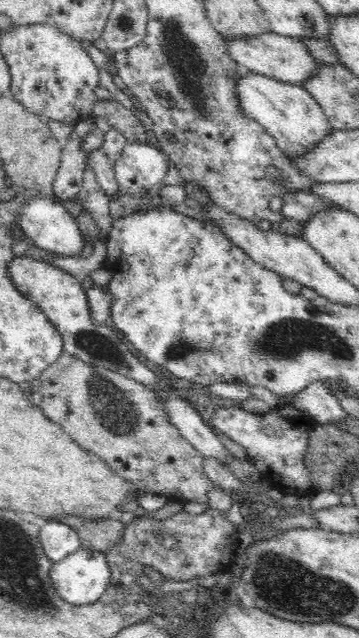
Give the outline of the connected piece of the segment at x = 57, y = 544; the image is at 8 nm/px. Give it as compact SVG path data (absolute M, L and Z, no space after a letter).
M46 521L40 525L39 540L47 557L53 563L64 560L83 548L78 531L57 521Z

